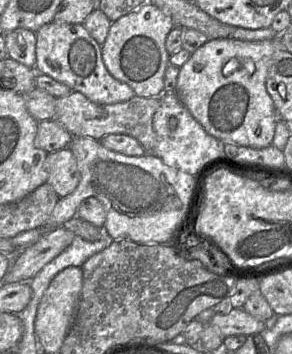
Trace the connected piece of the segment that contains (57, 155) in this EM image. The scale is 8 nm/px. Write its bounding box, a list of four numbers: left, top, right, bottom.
[45,147,80,198]

